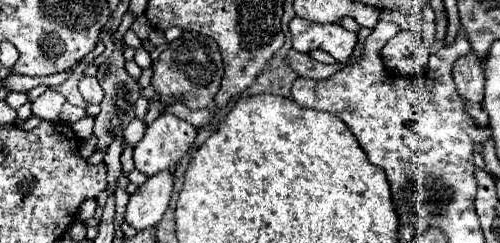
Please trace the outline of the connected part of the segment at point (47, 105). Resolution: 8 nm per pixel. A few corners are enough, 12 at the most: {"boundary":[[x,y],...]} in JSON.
{"boundary":[[46,90],[32,102],[34,116],[58,122],[66,98]]}

